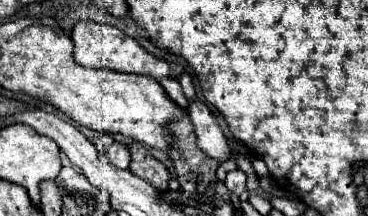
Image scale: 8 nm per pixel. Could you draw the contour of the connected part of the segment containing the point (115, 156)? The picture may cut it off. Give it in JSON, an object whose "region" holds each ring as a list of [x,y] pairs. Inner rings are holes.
{"region":[[[113,143],[113,145],[109,145],[109,149],[107,149],[107,157],[109,157],[109,161],[111,161],[115,167],[119,167],[119,169],[127,169],[129,163],[131,163],[129,149],[127,149],[125,145],[121,145],[121,143]]]}

